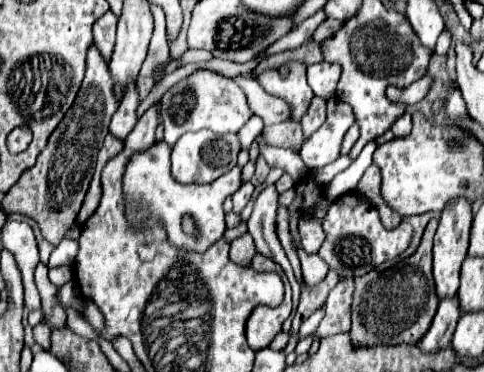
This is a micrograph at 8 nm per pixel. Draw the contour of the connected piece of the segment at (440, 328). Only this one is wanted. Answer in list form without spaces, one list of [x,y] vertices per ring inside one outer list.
[[[456,298],[440,300],[436,316],[428,328],[428,332],[416,342],[422,352],[438,352],[446,348],[452,340],[456,322],[460,318],[460,310],[456,310]]]

